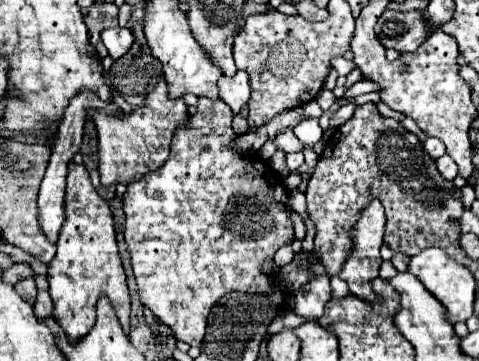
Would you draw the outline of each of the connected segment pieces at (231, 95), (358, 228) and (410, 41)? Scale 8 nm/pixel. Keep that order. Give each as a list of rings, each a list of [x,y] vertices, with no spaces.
[[[239,70],[233,78],[221,76],[219,78],[219,94],[221,94],[221,100],[233,110],[233,114],[237,114],[249,102],[249,96],[251,96],[247,72]]]
[[[375,198],[369,202],[367,208],[361,210],[359,220],[351,232],[351,240],[353,246],[347,252],[347,258],[343,262],[341,274],[339,278],[345,280],[349,284],[349,292],[365,302],[373,302],[375,300],[375,292],[371,290],[369,282],[375,280],[379,276],[379,266],[381,266],[381,256],[379,256],[379,248],[383,244],[383,232],[385,232],[385,214],[383,214],[383,206],[381,202]]]
[[[385,10],[379,16],[375,34],[385,48],[397,52],[415,52],[435,30],[435,24],[425,18],[423,10],[397,12]]]

